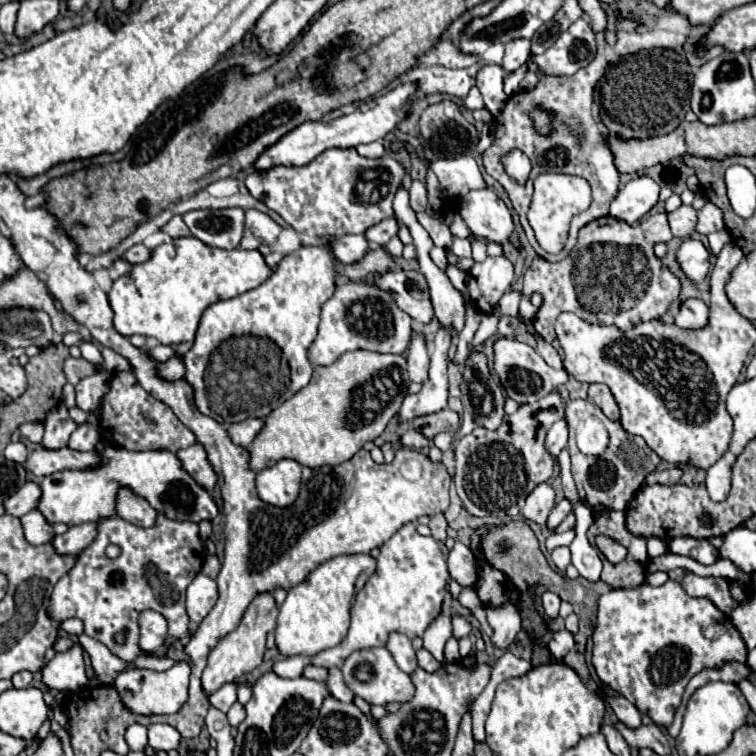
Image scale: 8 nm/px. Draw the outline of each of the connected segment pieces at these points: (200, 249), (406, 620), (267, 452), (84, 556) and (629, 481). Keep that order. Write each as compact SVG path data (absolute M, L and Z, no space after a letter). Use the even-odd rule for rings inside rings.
M197 237L173 239L155 247L147 261L133 265L127 275L113 281L109 291L109 303L115 311L113 325L125 337L151 335L163 345L193 341L201 313L209 305L247 293L269 275L271 269L259 251L227 251L205 245Z
M405 523L401 531L397 531L389 541L381 545L381 553L377 557L377 571L357 593L355 605L351 609L351 627L347 637L339 645L325 649L317 655L295 655L277 661L273 665L273 671L277 671L277 675L281 677L297 677L307 665L325 669L341 667L353 651L385 645L385 639L391 631L399 631L409 639L421 637L431 625L431 621L441 613L441 601L447 591L449 579L451 577L439 543L431 535L419 535L413 523Z
M349 351L343 353L333 365L329 367L315 367L311 383L287 399L281 407L271 411L265 419L265 431L257 435L251 453L251 469L261 471L271 467L277 459L295 459L307 467L321 467L321 465L339 465L351 459L367 441L375 441L391 417L395 417L397 407L401 407L401 399L407 395L409 377L407 377L407 361L403 355L393 353L377 353L377 351Z
M119 517L113 519L99 519L99 533L97 539L79 555L77 565L67 573L67 577L59 579L57 587L53 589L51 601L49 601L49 613L63 621L69 617L77 617L85 625L85 635L105 643L113 655L131 661L137 655L137 615L139 611L153 609L165 615L169 623L169 643L175 639L181 639L189 633L189 617L185 613L185 589L193 581L193 577L201 571L203 559L205 559L205 547L199 539L199 527L195 523L173 523L169 519L157 517L157 525L143 529L133 523L125 523ZM109 543L115 543L121 547L121 557L115 561L105 557L105 547ZM119 631L125 631L125 643L117 643L115 635Z
M591 399L569 401L565 407L565 417L569 423L569 453L579 499L589 507L601 507L603 511L623 511L629 499L633 497L633 491L637 491L643 485L645 477L661 463L659 455L649 449L639 435L627 433L619 421L611 421L609 417L605 417L603 411ZM587 417L597 417L609 431L609 445L601 457L583 455L575 445L575 427L581 423L581 419Z

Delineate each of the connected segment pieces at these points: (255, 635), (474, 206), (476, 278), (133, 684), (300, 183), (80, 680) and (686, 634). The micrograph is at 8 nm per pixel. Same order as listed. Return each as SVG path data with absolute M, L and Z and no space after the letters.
M269 591L259 593L251 605L247 607L247 611L243 613L237 629L233 629L231 633L227 633L225 637L219 639L219 643L211 649L209 659L207 659L207 667L203 671L201 683L203 683L203 691L215 691L217 687L235 681L237 677L243 677L247 673L251 673L253 669L257 669L263 661L263 653L265 653L265 637L269 631L275 629L277 623L277 603L273 599L273 595Z
M489 187L469 191L469 195L465 195L461 217L473 233L495 243L505 243L515 229L511 211Z
M505 255L487 257L483 263L475 263L467 279L475 307L483 313L491 313L501 295L511 289L513 277L513 263Z
M179 661L175 667L163 673L149 669L129 669L125 673L119 673L113 685L121 693L121 699L125 707L129 707L129 711L139 715L169 715L177 713L185 705L189 697L187 693L189 677L191 677L191 665L187 661Z
M329 149L305 167L255 171L245 179L245 185L255 199L279 213L297 233L325 239L364 235L369 227L393 217L391 203L403 185L405 173L405 167L389 155L365 159L355 149Z
M75 643L65 653L57 653L43 667L45 685L55 691L71 691L71 693L83 691L89 685L89 679L85 675L83 653L85 651L83 651L81 643Z
M671 579L661 587L649 587L643 583L633 589L611 589L609 593L601 595L593 641L593 665L599 679L629 699L641 713L647 713L655 723L665 727L673 721L673 713L681 703L683 689L693 675L705 667L717 667L729 659L741 663L747 659L747 647L731 619L721 613L711 599L691 597L677 581Z

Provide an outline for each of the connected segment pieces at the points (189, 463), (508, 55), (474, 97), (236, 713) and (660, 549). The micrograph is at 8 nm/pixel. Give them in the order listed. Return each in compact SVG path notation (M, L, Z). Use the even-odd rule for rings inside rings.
M195 443L195 445L187 447L185 451L179 451L177 455L181 455L181 463L185 463L185 469L197 479L197 483L201 483L205 489L213 491L213 487L217 483L217 473L207 459L205 447Z
M515 39L513 43L507 43L505 45L505 55L503 55L503 69L505 73L513 73L517 71L529 57L529 47L531 43L527 39Z
M474 86L469 91L467 98L464 100L464 105L470 111L481 109L484 107L484 102L479 89Z
M235 703L235 705L229 709L227 717L229 717L229 725L231 725L231 727L237 727L237 725L245 719L245 707L243 707L241 703Z
M647 539L647 551L649 551L649 557L663 555L667 553L667 543L663 539Z

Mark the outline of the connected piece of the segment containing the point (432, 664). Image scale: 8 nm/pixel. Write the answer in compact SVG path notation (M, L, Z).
M419 649L417 651L417 661L419 661L421 669L425 669L425 671L437 671L437 661L433 659L433 655L427 649Z

